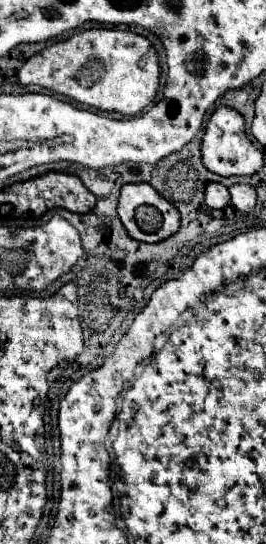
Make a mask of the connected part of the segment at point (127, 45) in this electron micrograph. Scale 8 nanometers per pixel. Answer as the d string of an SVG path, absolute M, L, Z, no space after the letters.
M87 29L35 53L19 69L21 85L39 85L77 103L123 115L141 113L159 89L159 59L149 39L121 29Z

